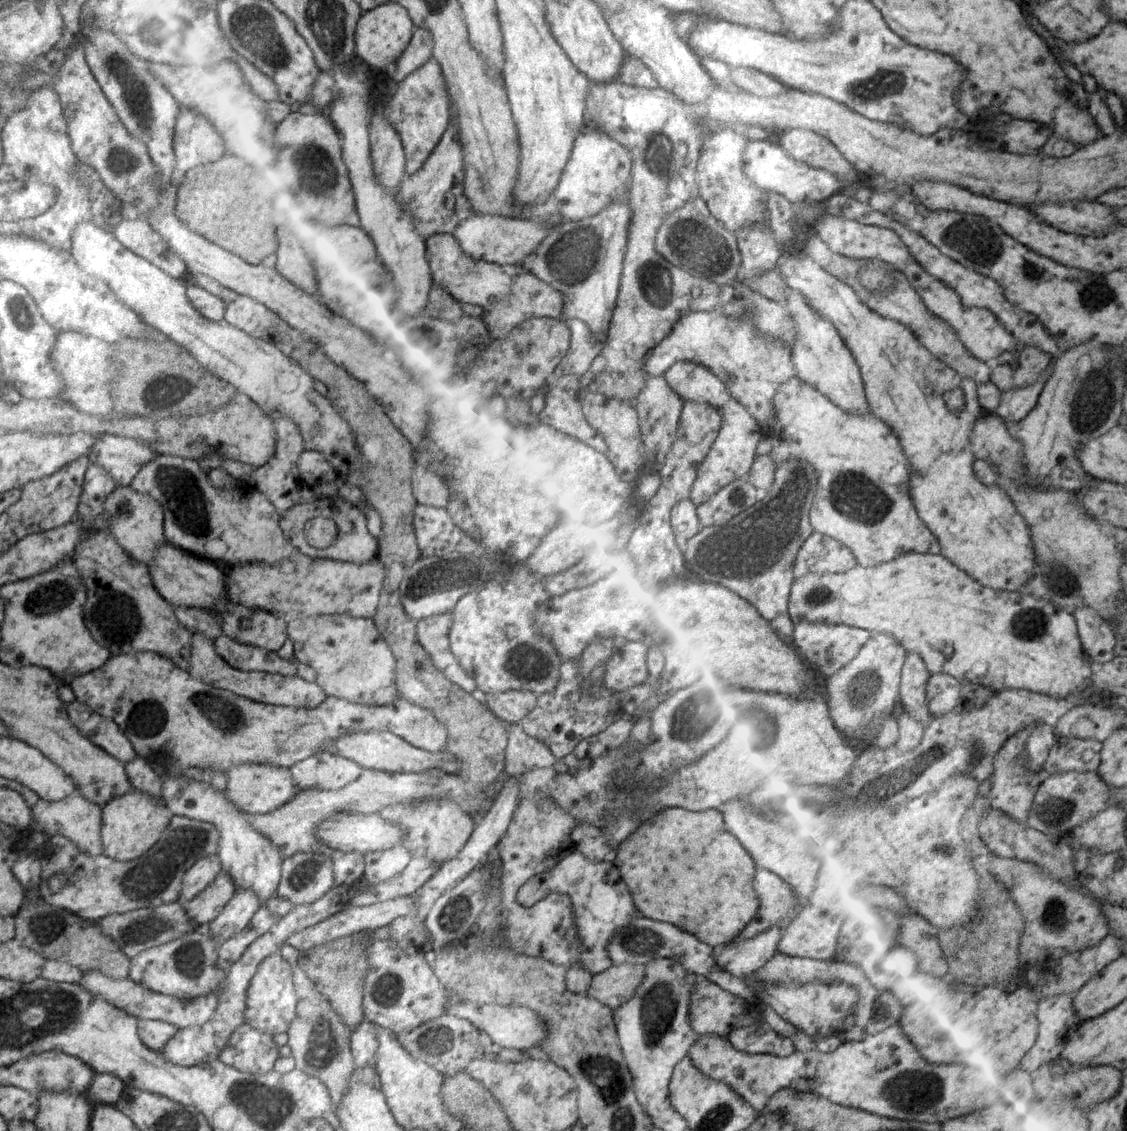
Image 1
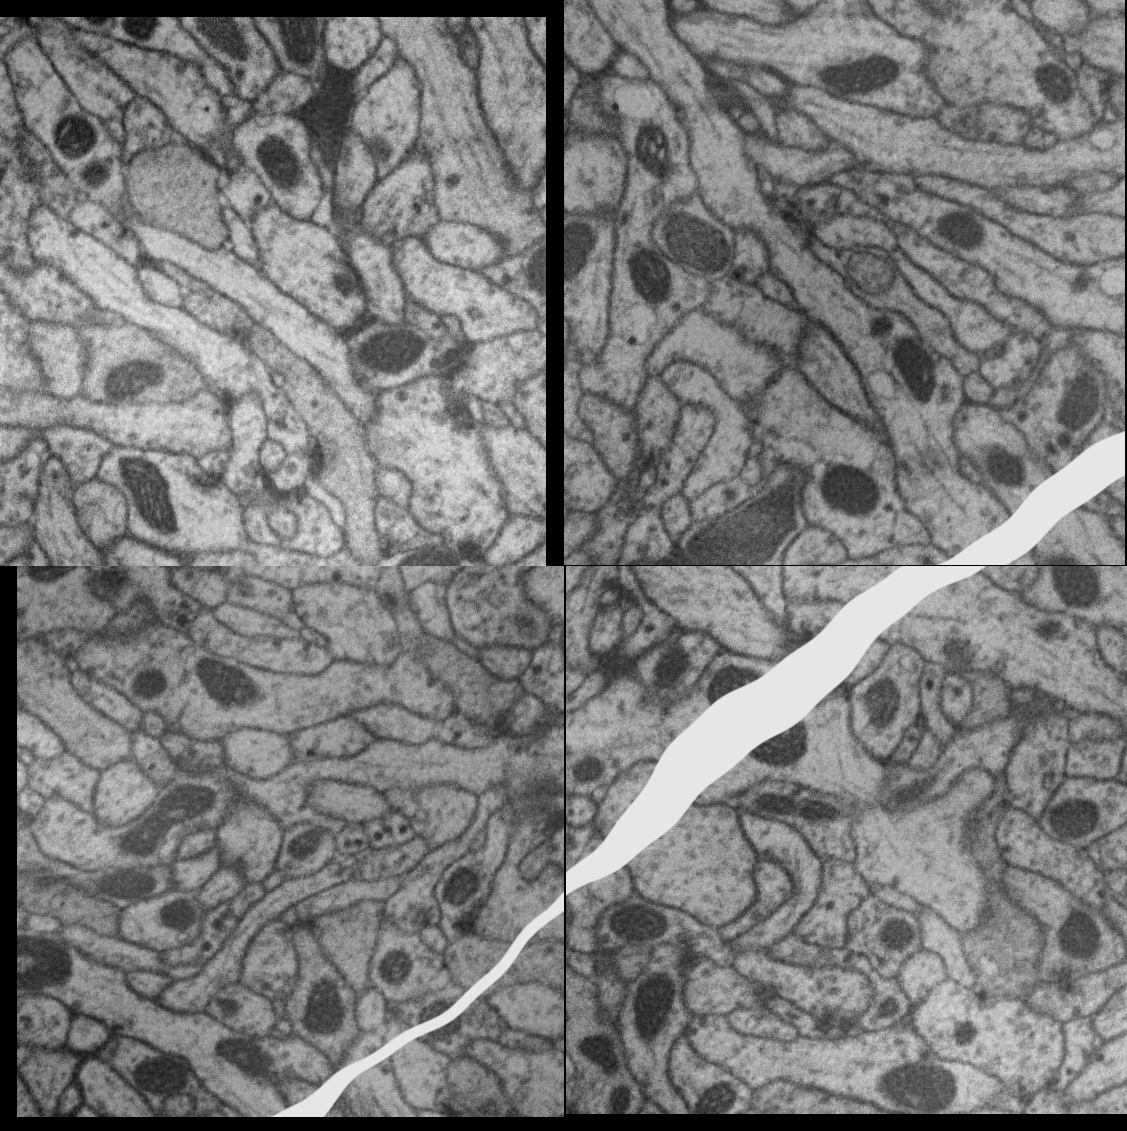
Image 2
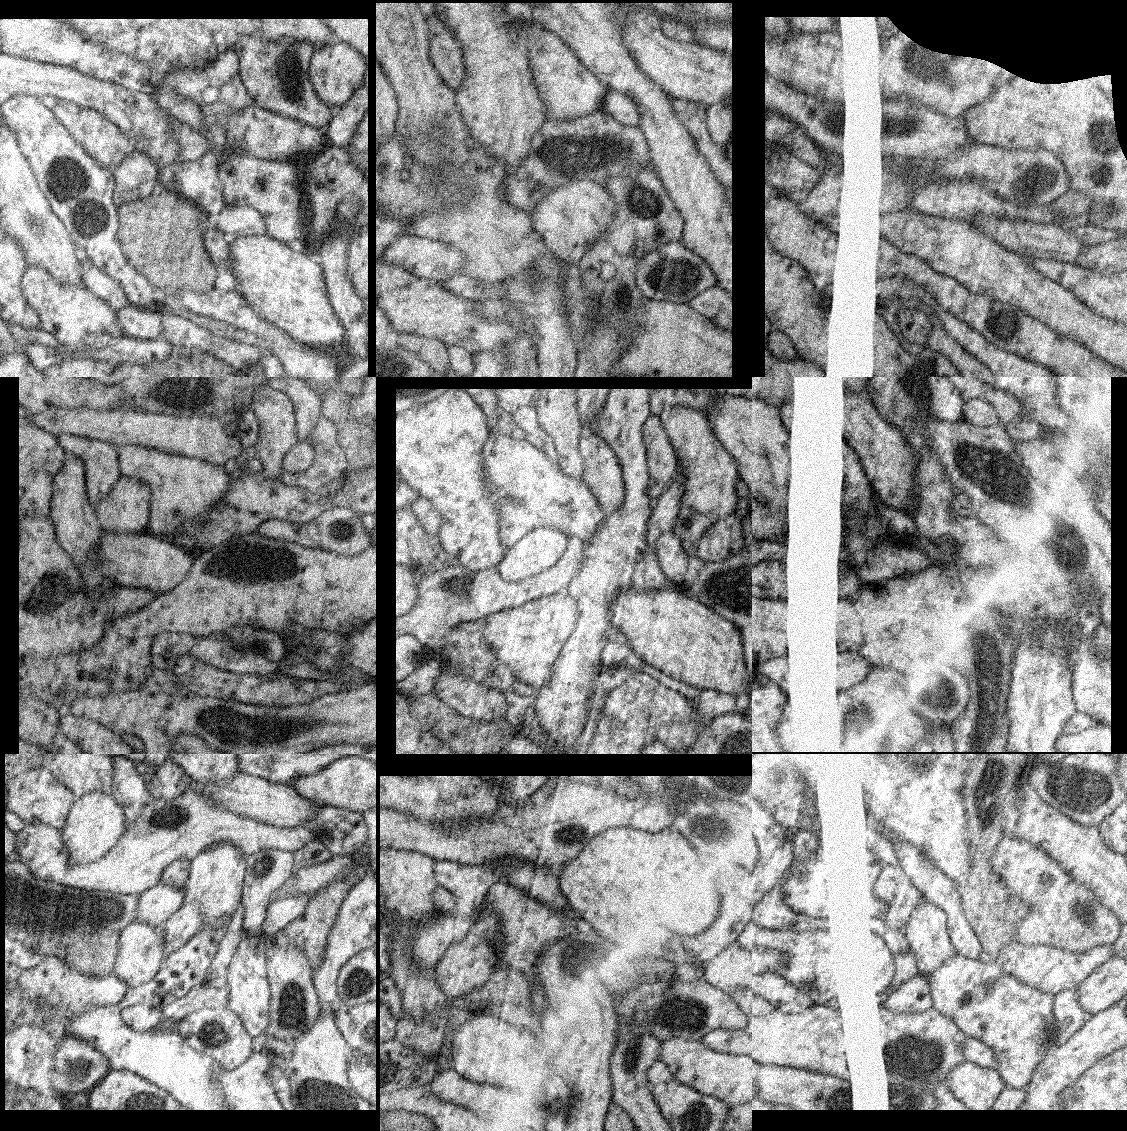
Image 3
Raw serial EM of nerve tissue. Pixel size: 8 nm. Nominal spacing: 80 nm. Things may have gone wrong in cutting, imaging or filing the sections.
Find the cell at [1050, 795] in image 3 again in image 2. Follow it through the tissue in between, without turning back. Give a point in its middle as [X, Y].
[1080, 810]

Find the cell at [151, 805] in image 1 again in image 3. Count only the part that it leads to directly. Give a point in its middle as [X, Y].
[96, 822]

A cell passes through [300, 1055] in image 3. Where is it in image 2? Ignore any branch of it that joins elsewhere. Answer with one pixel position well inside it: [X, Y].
[370, 1088]

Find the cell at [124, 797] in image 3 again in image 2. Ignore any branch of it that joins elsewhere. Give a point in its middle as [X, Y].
[146, 751]

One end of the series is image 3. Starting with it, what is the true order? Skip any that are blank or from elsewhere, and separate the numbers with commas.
3, 2, 1

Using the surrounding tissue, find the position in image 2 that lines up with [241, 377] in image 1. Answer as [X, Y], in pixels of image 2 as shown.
[200, 366]

